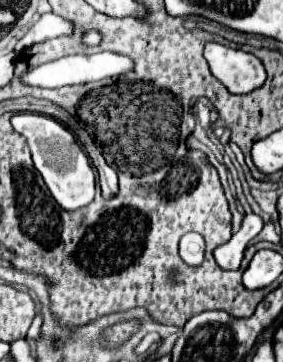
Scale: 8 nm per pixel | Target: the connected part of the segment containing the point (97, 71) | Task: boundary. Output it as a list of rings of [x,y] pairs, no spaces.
[[[113,52],[63,56],[59,60],[41,64],[39,68],[27,72],[23,76],[23,82],[29,86],[59,88],[69,84],[85,84],[91,80],[101,80],[113,74],[119,76],[119,74],[125,74],[131,66],[133,62],[129,58],[113,54]]]

